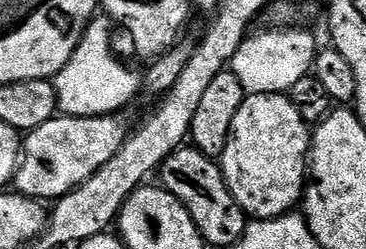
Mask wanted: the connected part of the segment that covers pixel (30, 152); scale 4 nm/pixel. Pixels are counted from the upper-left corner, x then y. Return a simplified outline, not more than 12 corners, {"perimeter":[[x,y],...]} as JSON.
{"perimeter":[[118,114],[55,115],[28,133],[16,188],[39,202],[120,151]]}

